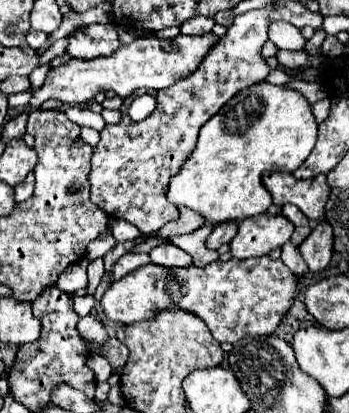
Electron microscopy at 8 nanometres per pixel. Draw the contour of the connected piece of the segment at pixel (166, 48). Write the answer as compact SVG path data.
M207 33L201 37L187 37L177 35L175 39L159 39L159 37L145 37L135 39L129 45L121 45L109 57L95 57L95 59L71 59L65 65L59 65L49 71L45 85L39 91L33 91L33 97L27 105L29 111L39 109L47 99L59 99L69 105L81 105L91 101L99 91L115 91L121 99L129 97L135 89L165 89L171 87L181 77L189 77L205 59L205 55L217 45L219 37L215 33Z

